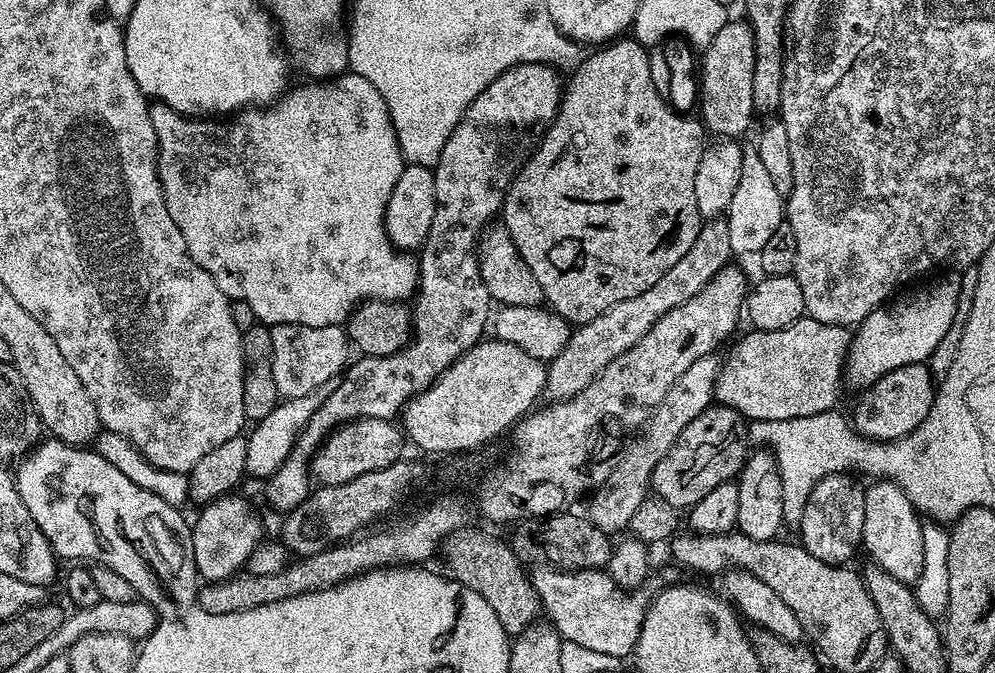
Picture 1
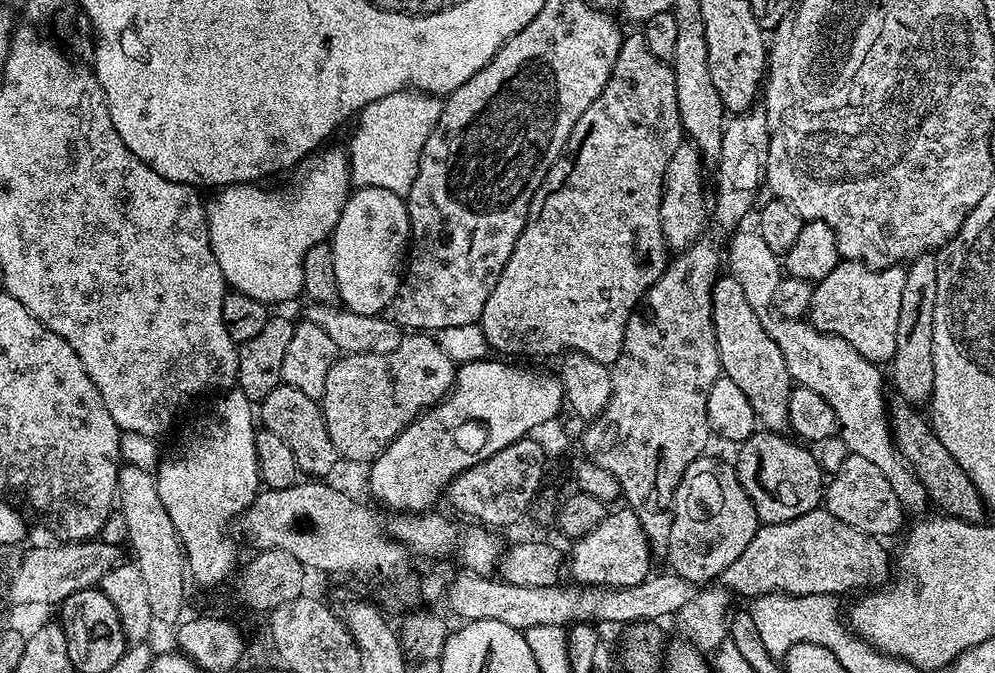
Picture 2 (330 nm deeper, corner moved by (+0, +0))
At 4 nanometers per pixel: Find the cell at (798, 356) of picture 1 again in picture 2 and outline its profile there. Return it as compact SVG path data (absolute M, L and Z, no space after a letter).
M841 259L838 266L834 266L834 270L830 270L830 274L826 274L826 278L815 281L812 289L812 301L810 302L810 323L814 325L819 332L830 332L833 336L841 336L846 342L850 342L850 346L854 346L854 350L858 350L858 354L862 354L862 358L866 358L871 364L884 366L891 361L895 354L895 343L898 335L899 311L902 303L902 290L905 289L907 274L903 267L894 268L867 268L862 262L857 260Z

